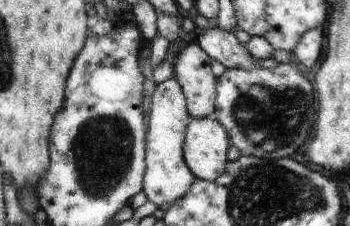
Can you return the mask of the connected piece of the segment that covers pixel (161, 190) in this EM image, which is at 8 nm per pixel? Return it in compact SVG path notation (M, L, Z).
M174 77L158 84L152 95L152 108L148 117L148 141L146 141L146 175L144 175L143 199L148 199L158 209L168 203L184 198L194 185L196 177L183 159L186 129L191 115L187 109L186 94Z

